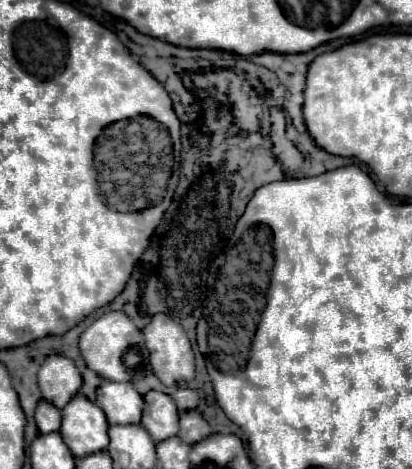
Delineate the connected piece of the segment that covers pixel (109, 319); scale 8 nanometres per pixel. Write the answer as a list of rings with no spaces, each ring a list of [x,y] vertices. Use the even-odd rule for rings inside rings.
[[[107,312],[101,318],[97,318],[81,334],[79,348],[81,348],[81,356],[83,356],[85,364],[91,370],[95,370],[101,378],[107,378],[113,382],[133,380],[135,372],[147,364],[147,356],[149,356],[141,330],[123,312]]]

